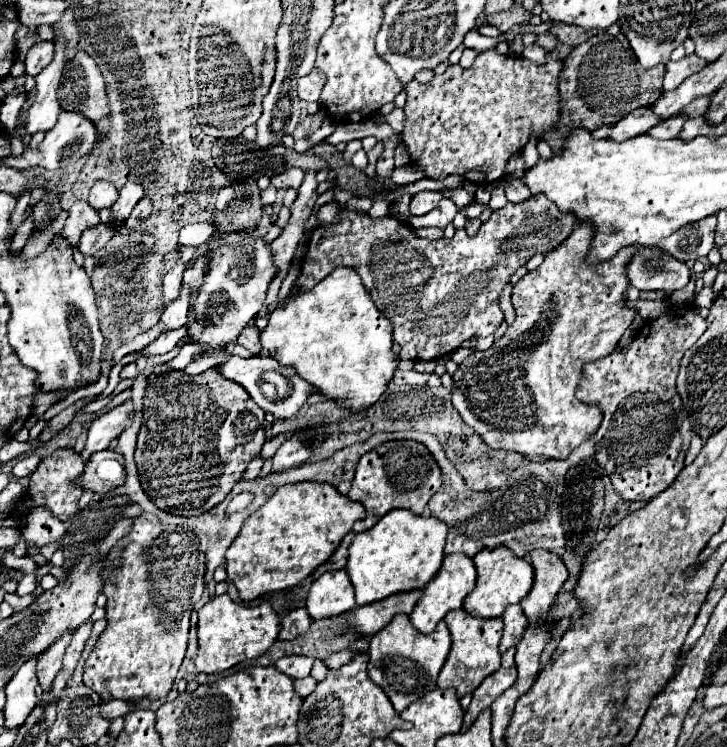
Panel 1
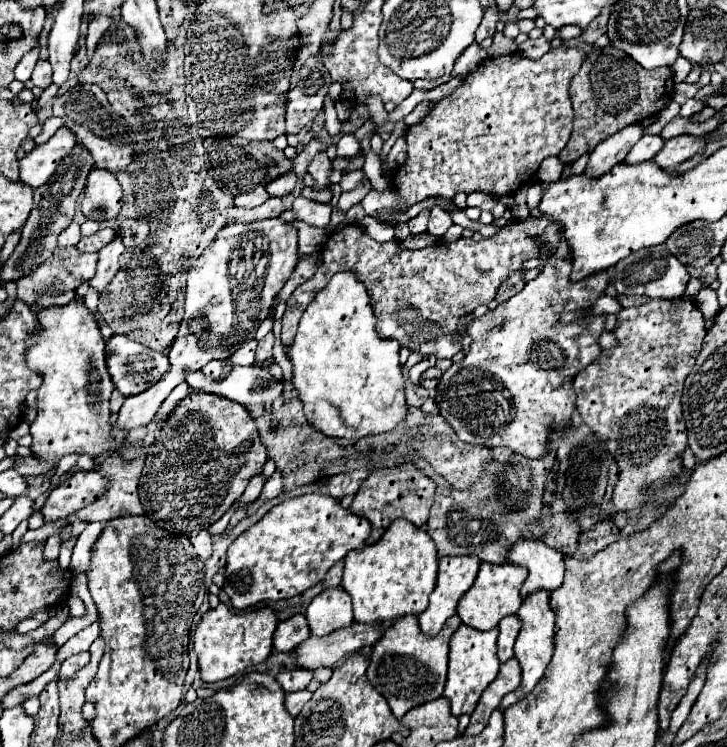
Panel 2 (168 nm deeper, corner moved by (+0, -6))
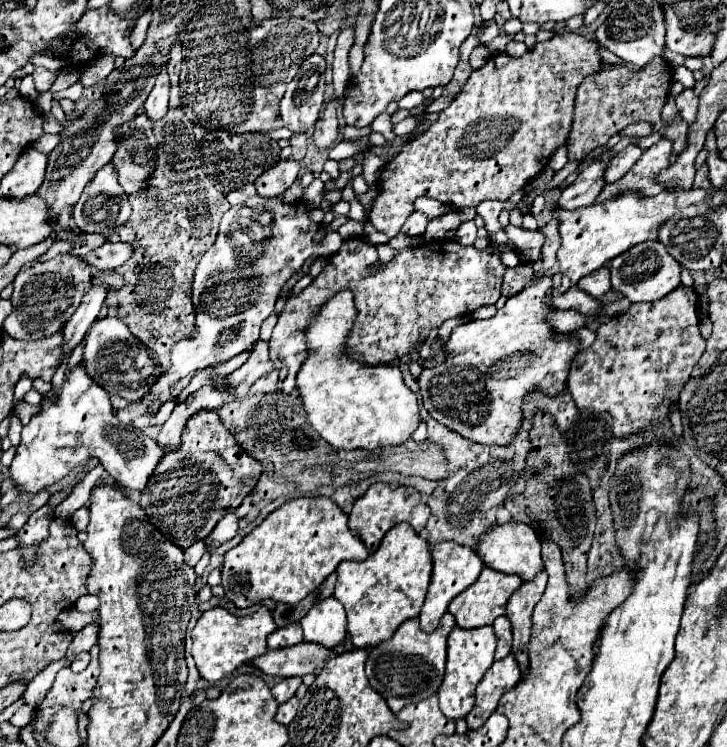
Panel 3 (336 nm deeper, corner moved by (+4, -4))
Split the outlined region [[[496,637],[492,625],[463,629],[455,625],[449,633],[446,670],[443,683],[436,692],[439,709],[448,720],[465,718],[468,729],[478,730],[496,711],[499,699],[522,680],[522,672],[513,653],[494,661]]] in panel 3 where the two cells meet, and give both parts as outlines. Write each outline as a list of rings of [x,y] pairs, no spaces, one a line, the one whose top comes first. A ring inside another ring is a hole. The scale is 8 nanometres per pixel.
[[[455,625],[449,633],[446,650],[446,670],[443,683],[436,692],[439,709],[448,720],[465,718],[473,709],[475,689],[494,662],[496,637],[492,625],[463,629]]]
[[[513,653],[494,661],[475,689],[473,709],[465,717],[468,729],[478,730],[496,711],[499,699],[522,680],[522,672]]]

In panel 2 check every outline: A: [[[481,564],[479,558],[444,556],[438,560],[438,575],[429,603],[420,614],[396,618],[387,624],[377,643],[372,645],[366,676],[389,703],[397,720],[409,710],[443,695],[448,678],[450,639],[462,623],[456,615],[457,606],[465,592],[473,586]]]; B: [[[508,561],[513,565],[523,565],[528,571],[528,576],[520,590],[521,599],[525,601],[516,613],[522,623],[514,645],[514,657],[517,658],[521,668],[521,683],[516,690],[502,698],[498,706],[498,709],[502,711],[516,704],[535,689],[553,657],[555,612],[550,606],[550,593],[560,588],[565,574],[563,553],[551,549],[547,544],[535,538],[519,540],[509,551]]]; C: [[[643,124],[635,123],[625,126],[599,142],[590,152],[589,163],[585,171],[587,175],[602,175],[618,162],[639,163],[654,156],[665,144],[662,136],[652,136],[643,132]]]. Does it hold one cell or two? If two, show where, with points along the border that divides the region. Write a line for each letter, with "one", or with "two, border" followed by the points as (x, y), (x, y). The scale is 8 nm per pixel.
A: two, border (416, 615), (419, 629), (426, 635), (431, 636), (439, 631), (451, 615), (455, 615)
B: two, border (549, 593), (546, 590), (533, 592), (525, 600)
C: two, border (645, 134), (629, 150), (624, 160)

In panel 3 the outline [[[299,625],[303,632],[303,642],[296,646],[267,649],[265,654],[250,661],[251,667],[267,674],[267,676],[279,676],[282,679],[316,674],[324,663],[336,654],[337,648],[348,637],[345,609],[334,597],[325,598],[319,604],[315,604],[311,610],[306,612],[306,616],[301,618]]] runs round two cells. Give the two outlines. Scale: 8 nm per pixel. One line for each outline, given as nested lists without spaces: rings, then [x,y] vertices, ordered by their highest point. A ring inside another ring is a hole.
[[[334,597],[315,604],[301,618],[299,625],[303,632],[303,642],[319,644],[325,650],[337,650],[348,637],[345,609]]]
[[[300,642],[296,646],[267,649],[262,656],[250,661],[251,667],[282,679],[316,674],[336,654],[336,650],[325,650],[319,644]]]

